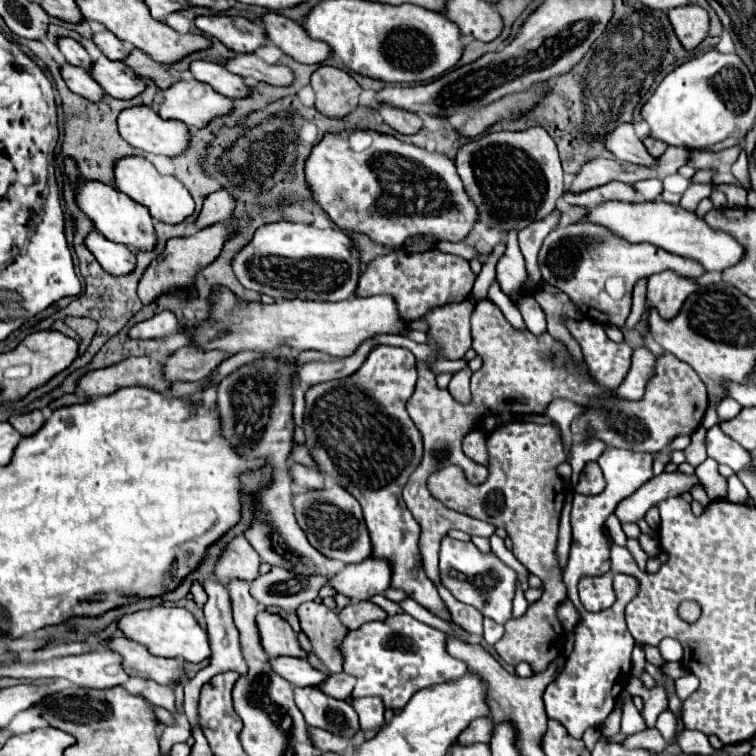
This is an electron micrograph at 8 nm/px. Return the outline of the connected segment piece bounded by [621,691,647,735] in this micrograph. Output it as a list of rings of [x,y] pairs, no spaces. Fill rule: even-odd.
[[[627,691],[621,693],[621,697],[625,699],[625,705],[623,705],[623,719],[621,719],[621,731],[631,735],[631,733],[639,733],[639,731],[645,731],[647,725],[643,721],[643,717],[639,715],[639,711],[635,709],[633,705],[633,699]]]

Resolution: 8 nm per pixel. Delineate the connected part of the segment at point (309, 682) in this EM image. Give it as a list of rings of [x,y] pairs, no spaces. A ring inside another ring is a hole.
[[[275,657],[271,659],[271,667],[295,687],[319,687],[329,677],[327,673],[311,667],[307,659]]]

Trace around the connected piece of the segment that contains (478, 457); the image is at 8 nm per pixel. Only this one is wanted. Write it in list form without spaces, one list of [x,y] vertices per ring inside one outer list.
[[[471,431],[463,439],[463,453],[471,461],[487,467],[487,445],[485,445],[485,437],[479,437],[479,431]]]

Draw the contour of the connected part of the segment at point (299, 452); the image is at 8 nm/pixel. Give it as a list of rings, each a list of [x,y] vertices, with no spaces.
[[[293,445],[293,453],[289,455],[289,459],[293,459],[295,463],[303,463],[305,467],[317,467],[305,445]]]

